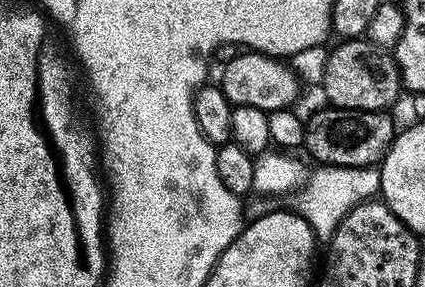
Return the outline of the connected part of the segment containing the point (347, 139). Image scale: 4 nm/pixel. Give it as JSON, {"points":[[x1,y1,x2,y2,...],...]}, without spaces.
{"points":[[325,106,325,109,317,111,304,123,303,148,306,149,317,161,318,165,341,166,351,168,366,168,378,165,386,156,392,141,397,135,397,127,386,111,350,111,334,106]]}

